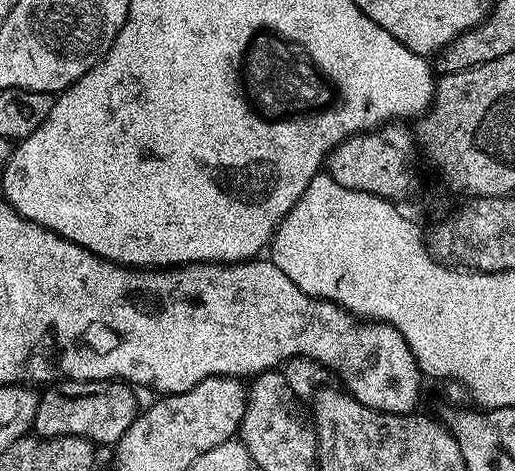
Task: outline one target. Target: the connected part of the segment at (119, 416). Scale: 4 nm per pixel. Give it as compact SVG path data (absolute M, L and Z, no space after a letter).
M61 380L56 385L50 385L40 395L31 430L39 438L75 436L76 438L88 438L98 447L112 447L121 439L123 432L131 428L131 424L136 419L137 416L127 414L127 410L115 412L115 406L107 402L107 396L101 394L101 382Z

